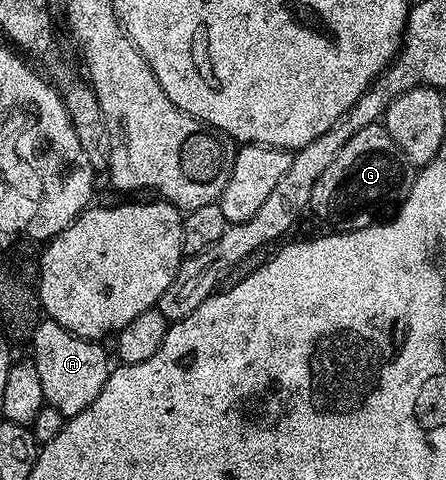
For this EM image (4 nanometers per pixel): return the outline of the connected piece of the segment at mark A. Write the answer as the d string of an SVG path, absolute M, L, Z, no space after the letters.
M51 319L41 320L30 342L30 359L38 367L45 405L49 405L67 419L86 411L102 391L110 372L108 353L100 341L79 337Z

